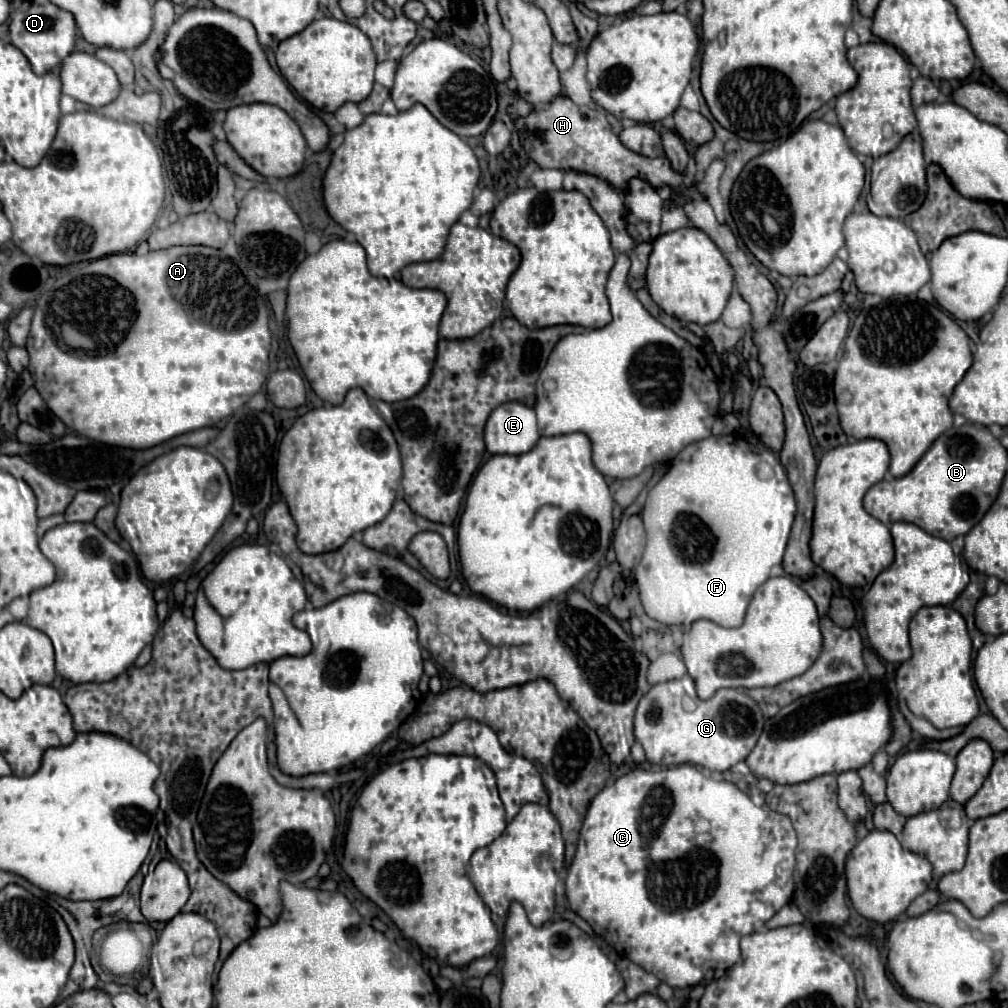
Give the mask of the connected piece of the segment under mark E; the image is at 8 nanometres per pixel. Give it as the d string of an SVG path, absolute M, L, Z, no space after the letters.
M523 403L499 405L485 425L485 447L491 455L521 455L539 439L535 411Z

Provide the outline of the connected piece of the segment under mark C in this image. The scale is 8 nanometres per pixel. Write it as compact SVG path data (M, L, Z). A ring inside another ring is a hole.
M739 761L735 767L731 767L731 769L727 769L727 771L723 771L723 773L719 773L719 771L709 771L709 769L705 769L705 767L701 767L701 765L693 765L693 763L679 763L679 765L655 765L655 763L650 763L650 768L640 768L639 764L636 764L632 770L630 770L625 775L617 778L613 785L609 785L609 787L605 787L605 789L601 789L595 797L593 797L593 801L591 801L591 805L589 805L589 811L587 811L587 815L585 815L585 821L583 821L583 827L581 827L581 835L579 835L579 843L577 843L577 853L575 853L575 859L573 859L573 863L571 863L571 867L569 867L569 871L567 871L567 879L565 879L565 893L567 893L567 899L569 899L569 905L571 905L571 909L575 911L575 913L579 913L583 919L587 919L587 923L593 927L593 931L599 935L599 937L603 937L613 949L619 949L617 953L621 955L621 957L627 957L629 961L633 961L633 963L637 963L639 967L643 967L645 971L649 971L649 973L653 973L653 975L657 975L657 979L659 981L663 981L663 983L667 983L667 985L671 985L673 989L685 989L685 987L693 987L693 985L697 985L701 979L703 979L703 975L709 971L709 969L727 969L727 967L731 967L733 963L737 963L739 959L741 959L741 953L739 953L739 941L741 941L741 937L745 937L745 935L749 935L749 933L755 933L755 931L759 931L785 903L789 903L791 901L791 895L793 895L793 891L795 891L795 881L793 881L793 869L795 869L795 847L797 847L797 835L795 835L795 829L793 829L793 825L791 825L791 819L787 817L787 815L781 815L781 813L777 813L777 811L771 811L771 809L763 809L763 807L758 807L755 803L765 803L765 794L771 787L773 787L773 783L769 781L769 779L758 779L752 774L749 770L749 767L746 765L745 761ZM769 885L775 885L775 889L771 889L769 891L769 895L767 895L767 899L759 899L759 895L763 893L763 889L765 887L769 887Z

